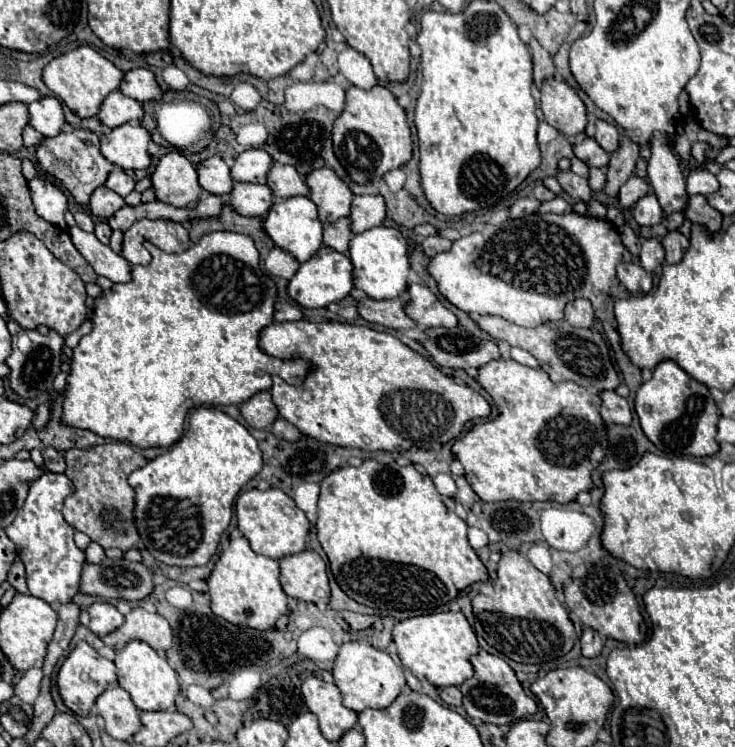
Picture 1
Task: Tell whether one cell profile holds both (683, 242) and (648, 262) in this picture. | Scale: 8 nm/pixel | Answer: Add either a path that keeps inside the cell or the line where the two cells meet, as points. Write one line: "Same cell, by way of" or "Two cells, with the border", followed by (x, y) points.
Two cells, with the border (660, 239), (666, 255), (665, 265)

